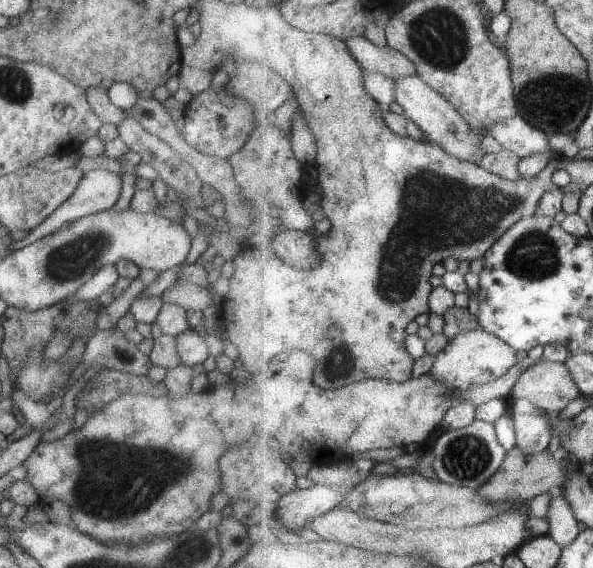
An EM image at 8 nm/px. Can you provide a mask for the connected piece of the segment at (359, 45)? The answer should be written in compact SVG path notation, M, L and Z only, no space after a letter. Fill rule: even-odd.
M367 37L345 41L355 59L358 59L361 64L363 71L382 73L395 80L419 76L413 60L389 45L379 47Z

